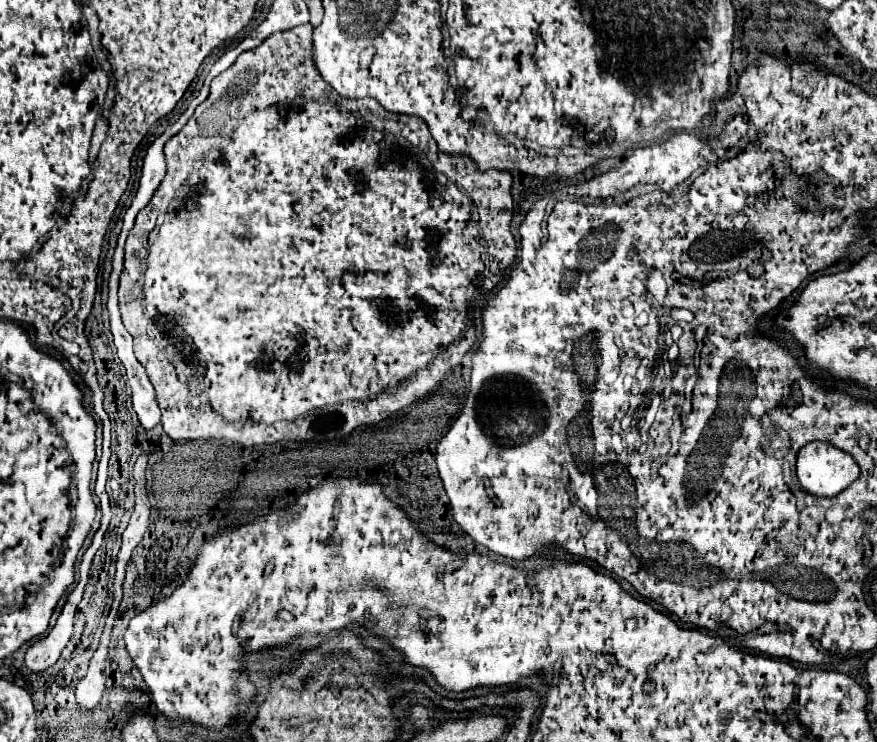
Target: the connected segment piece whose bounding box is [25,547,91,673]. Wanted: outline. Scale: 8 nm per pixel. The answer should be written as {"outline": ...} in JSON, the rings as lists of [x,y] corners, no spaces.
{"outline":[[[91,547],[85,551],[81,567],[79,567],[79,583],[75,585],[75,589],[67,595],[67,601],[55,621],[55,627],[47,633],[47,637],[43,641],[33,643],[27,653],[25,653],[25,665],[39,673],[49,669],[61,655],[61,651],[65,649],[65,645],[69,643],[71,635],[73,635],[73,615],[77,611],[77,605],[81,601],[83,595],[83,587],[89,579],[89,569],[91,569]]]}

